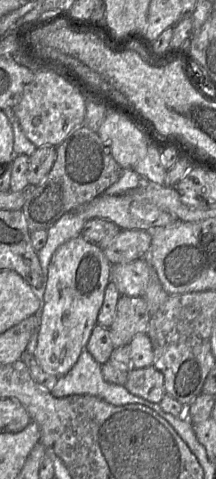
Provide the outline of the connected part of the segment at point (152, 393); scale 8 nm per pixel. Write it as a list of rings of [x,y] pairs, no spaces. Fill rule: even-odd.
[[[153,365],[145,368],[130,368],[125,384],[127,390],[153,403],[160,403],[165,396],[164,374]]]

